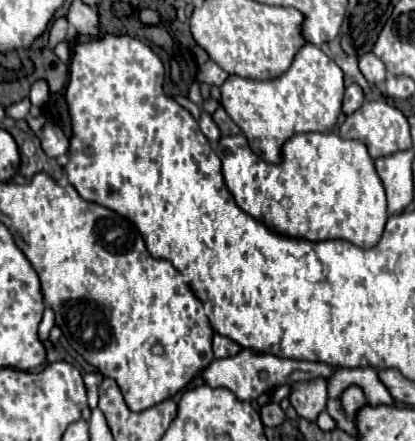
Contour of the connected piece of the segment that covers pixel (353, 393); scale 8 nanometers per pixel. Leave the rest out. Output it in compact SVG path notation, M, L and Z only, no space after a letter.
M348 386L342 394L342 408L344 408L344 414L350 418L350 420L356 420L356 414L358 410L362 410L366 406L366 396L364 392L358 388L358 386Z

